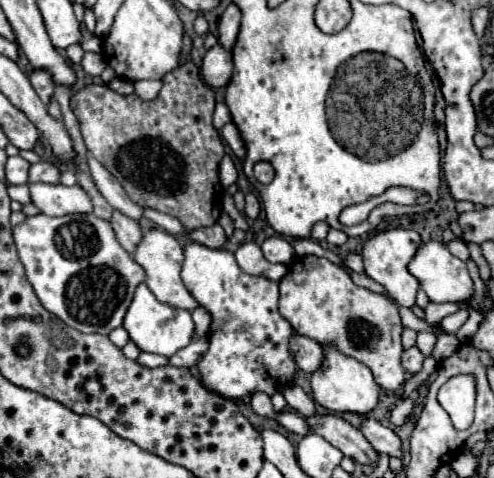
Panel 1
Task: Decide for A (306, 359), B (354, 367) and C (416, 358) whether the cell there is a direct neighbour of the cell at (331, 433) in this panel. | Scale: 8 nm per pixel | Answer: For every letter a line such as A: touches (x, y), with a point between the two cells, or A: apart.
A: apart
B: touches (327, 412)
C: apart

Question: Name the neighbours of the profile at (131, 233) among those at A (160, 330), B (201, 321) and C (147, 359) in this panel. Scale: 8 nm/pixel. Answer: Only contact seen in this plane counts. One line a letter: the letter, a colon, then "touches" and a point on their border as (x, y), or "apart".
A: apart
B: apart
C: apart

